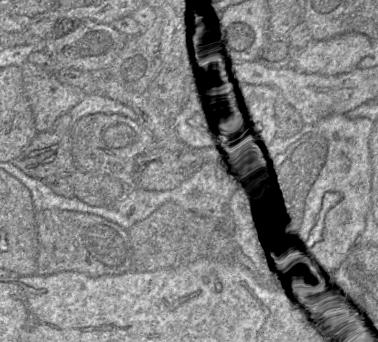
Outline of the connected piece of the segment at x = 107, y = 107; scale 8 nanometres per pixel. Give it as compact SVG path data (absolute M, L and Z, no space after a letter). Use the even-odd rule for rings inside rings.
M97 93L83 96L69 111L72 125L80 118L96 113L118 114L136 121L136 114L131 108Z

